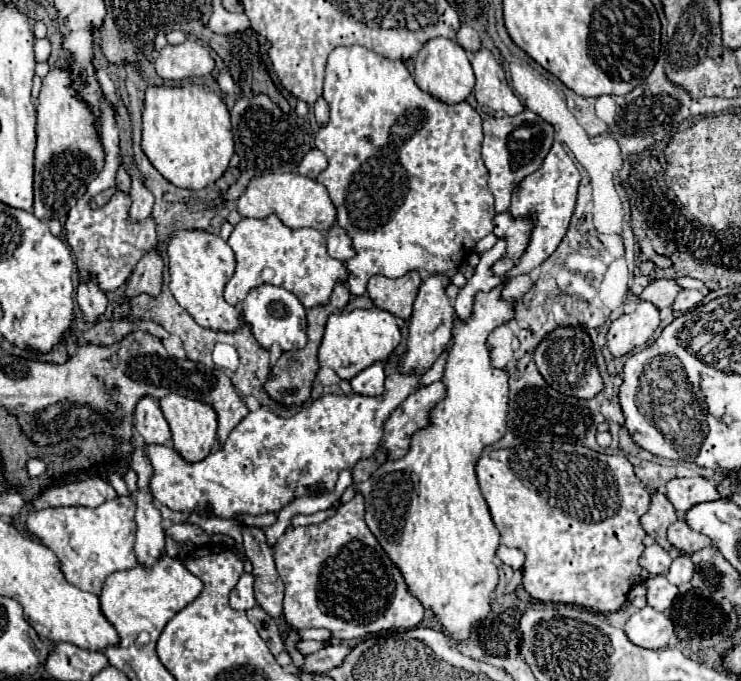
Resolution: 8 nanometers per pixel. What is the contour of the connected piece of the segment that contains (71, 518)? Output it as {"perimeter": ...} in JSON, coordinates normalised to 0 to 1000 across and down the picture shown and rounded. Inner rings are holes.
{"perimeter":[[[155,730],[128,747],[66,744],[45,750],[36,756],[36,777],[77,815],[88,850],[112,868],[134,871],[144,844],[182,833],[182,739],[177,730]]]}

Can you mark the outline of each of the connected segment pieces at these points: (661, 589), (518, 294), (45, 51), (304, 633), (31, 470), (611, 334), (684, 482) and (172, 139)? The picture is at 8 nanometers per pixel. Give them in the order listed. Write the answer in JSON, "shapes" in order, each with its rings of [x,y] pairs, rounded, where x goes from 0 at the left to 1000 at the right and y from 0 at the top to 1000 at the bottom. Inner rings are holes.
{"shapes":[[[[895,844],[873,850],[870,862],[873,862],[873,888],[879,888],[889,899],[906,894],[908,880],[916,874],[916,865],[906,859]]],[[[700,404],[700,407],[692,407],[692,413],[687,413],[679,424],[679,436],[682,439],[695,439],[698,445],[711,433],[711,427],[717,424],[717,410],[714,404]]],[[[63,54],[50,57],[47,60],[47,87],[50,90],[63,90],[66,81],[69,81],[69,63],[66,63],[66,57]]],[[[436,922],[404,924],[404,932],[409,940],[439,941],[447,937],[445,927]]],[[[51,673],[40,674],[36,678],[36,693],[40,700],[51,700],[62,692],[62,680]]],[[[862,442],[862,451],[854,460],[825,471],[819,486],[819,512],[830,527],[835,527],[857,510],[870,507],[889,474],[892,468],[887,451],[881,451],[881,445]]],[[[933,700],[933,703],[906,703],[900,709],[900,733],[908,739],[908,744],[919,753],[927,753],[935,742],[973,733],[968,715],[962,706],[949,700]]],[[[266,122],[198,128],[190,219],[206,245],[236,275],[274,278],[309,245],[314,228],[309,163],[287,134],[277,134]]]]}

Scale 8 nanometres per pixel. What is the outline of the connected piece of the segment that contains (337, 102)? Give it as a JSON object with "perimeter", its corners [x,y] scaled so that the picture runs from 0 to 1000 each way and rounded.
{"perimeter":[[[463,66],[463,69],[455,69],[444,81],[441,98],[439,98],[436,145],[444,154],[447,172],[444,172],[441,184],[430,186],[430,192],[425,198],[425,216],[439,225],[439,231],[444,233],[444,242],[428,260],[428,266],[441,275],[441,283],[444,283],[444,289],[447,289],[452,307],[455,307],[455,327],[474,345],[476,360],[479,360],[479,377],[474,377],[468,383],[468,398],[471,398],[468,419],[471,419],[474,433],[479,433],[479,436],[493,433],[495,413],[498,413],[501,404],[517,404],[517,407],[525,407],[525,410],[536,410],[536,407],[544,407],[549,398],[557,398],[557,395],[574,398],[574,401],[592,401],[592,398],[617,395],[628,383],[628,377],[638,369],[641,357],[665,339],[663,322],[668,316],[668,307],[665,307],[665,286],[663,286],[660,272],[657,272],[660,257],[657,257],[657,248],[655,248],[652,233],[649,233],[652,195],[649,195],[646,166],[630,148],[603,154],[603,151],[587,145],[584,140],[579,140],[579,137],[574,137],[563,128],[563,122],[557,119],[557,113],[549,104],[544,90],[525,90],[525,87],[520,87],[520,84],[493,72],[493,69],[484,69],[484,66],[474,66],[474,69]]]}

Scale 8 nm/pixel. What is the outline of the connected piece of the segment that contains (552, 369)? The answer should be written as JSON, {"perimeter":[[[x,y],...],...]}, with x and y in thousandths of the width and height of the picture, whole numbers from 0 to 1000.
{"perimeter":[[[757,480],[757,486],[746,486],[746,492],[738,492],[735,501],[727,504],[719,527],[733,557],[760,580],[798,586],[814,571],[814,559],[808,554],[806,533],[803,533],[800,504],[784,480]]]}

